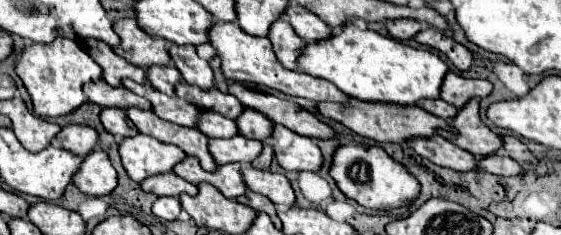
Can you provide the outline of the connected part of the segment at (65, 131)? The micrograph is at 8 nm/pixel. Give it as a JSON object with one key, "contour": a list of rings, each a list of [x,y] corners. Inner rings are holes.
{"contour":[[[68,124],[56,134],[56,138],[60,140],[64,150],[70,150],[72,154],[84,158],[94,150],[94,146],[98,142],[98,132],[90,126]]]}

